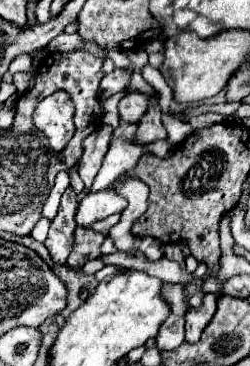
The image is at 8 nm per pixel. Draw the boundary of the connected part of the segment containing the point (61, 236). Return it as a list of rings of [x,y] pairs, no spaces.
[[[66,189],[66,193],[62,195],[62,203],[58,209],[56,219],[50,225],[48,231],[48,239],[44,241],[44,245],[50,251],[50,257],[54,263],[66,263],[70,251],[72,251],[72,243],[74,243],[74,229],[76,229],[76,207],[78,207],[78,195],[72,189]]]

